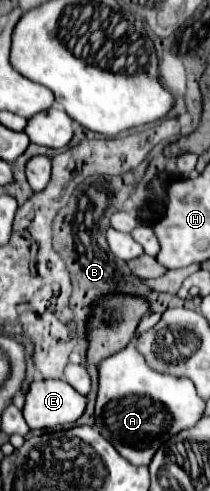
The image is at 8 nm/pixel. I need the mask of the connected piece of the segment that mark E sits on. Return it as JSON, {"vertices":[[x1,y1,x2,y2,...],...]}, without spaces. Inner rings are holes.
{"vertices":[[34,380,22,408,32,430,74,424,86,408,86,398,64,380]]}

